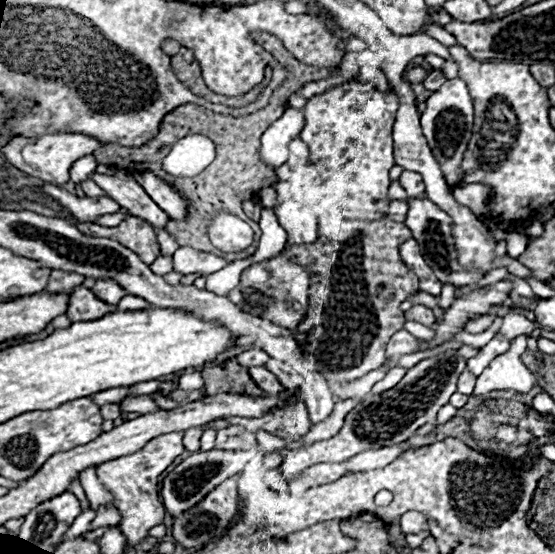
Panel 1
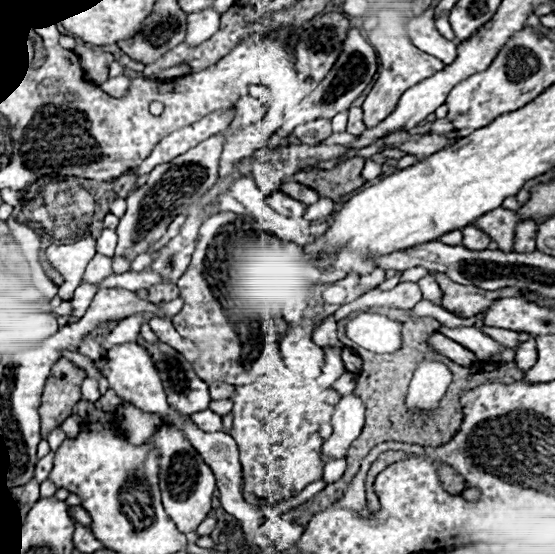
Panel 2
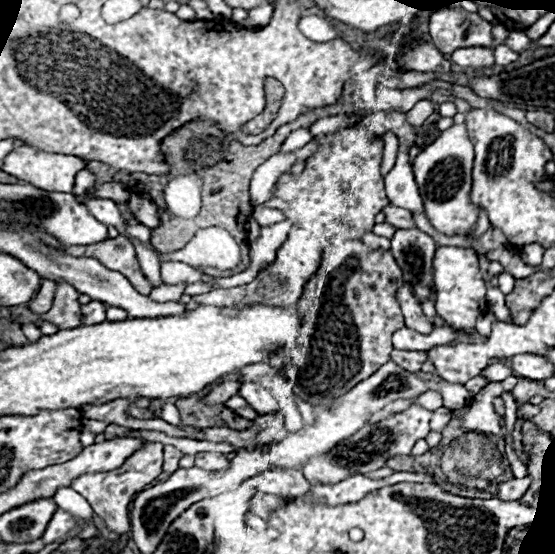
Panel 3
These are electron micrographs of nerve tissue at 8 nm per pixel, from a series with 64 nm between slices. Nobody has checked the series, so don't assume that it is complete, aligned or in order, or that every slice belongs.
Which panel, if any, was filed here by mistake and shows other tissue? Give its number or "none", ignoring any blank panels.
none

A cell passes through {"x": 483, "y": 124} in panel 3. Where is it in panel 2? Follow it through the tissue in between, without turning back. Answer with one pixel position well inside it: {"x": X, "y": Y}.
{"x": 118, "y": 485}

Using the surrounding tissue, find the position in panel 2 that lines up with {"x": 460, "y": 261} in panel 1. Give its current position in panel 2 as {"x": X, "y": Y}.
{"x": 140, "y": 356}

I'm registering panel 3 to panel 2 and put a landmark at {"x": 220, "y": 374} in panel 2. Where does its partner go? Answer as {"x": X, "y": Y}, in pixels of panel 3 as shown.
{"x": 378, "y": 261}

